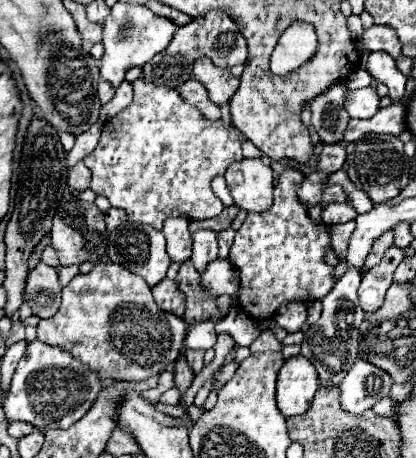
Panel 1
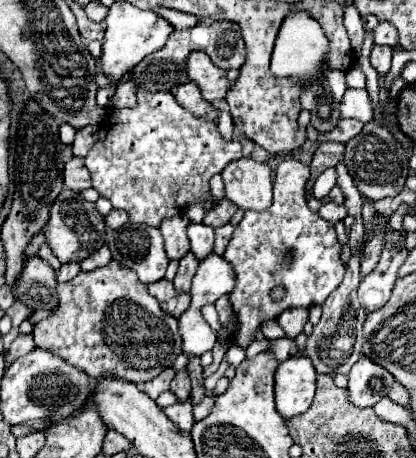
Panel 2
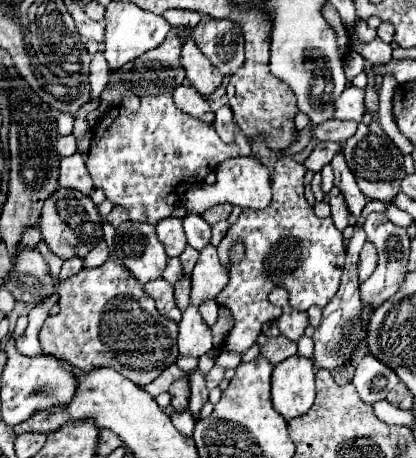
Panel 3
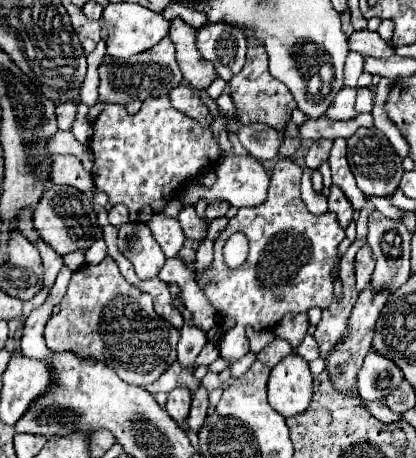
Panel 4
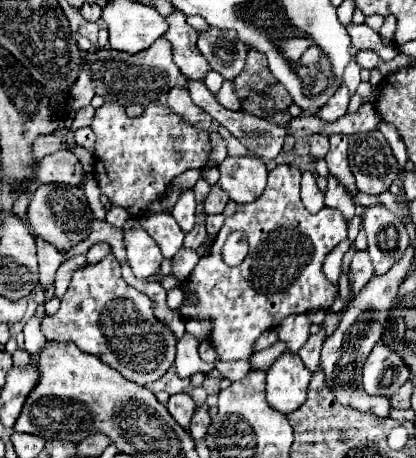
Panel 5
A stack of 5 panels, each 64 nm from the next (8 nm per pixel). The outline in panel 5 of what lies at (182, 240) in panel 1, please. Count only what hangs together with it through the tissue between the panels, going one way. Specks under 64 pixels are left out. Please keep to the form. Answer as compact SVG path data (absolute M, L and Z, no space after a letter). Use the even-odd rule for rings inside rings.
M158 212L158 214L148 214L140 218L140 226L156 240L160 246L164 258L172 258L184 240L182 228L176 224L170 212Z

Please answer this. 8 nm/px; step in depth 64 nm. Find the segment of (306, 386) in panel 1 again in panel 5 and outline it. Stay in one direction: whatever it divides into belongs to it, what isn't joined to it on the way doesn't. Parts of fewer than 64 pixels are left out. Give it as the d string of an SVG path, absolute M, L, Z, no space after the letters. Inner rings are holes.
M284 352L266 370L268 404L278 412L294 412L306 400L310 376L310 370L304 366L298 354Z

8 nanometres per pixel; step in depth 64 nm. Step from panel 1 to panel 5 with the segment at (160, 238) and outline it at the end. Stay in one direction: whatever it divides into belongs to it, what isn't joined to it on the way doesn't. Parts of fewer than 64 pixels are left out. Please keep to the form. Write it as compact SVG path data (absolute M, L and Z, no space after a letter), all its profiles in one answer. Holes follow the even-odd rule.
M140 226L124 232L124 246L128 252L128 264L136 278L148 278L154 274L164 260L160 248Z

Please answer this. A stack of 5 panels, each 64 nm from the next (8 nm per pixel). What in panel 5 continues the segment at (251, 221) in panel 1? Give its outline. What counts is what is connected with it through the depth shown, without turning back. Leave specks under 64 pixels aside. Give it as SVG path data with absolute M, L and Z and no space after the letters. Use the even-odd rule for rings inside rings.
M280 164L272 172L268 172L268 184L264 194L250 204L236 206L238 210L226 218L222 230L212 242L208 256L200 258L184 284L186 292L194 294L196 298L190 300L188 296L184 296L178 312L186 320L196 318L212 324L210 340L220 360L248 360L254 352L254 342L260 338L262 332L274 330L290 314L302 314L316 308L328 310L338 296L338 286L324 276L322 262L332 248L348 238L348 222L344 220L342 212L336 212L334 208L322 208L318 214L310 214L300 200L300 174L302 172L298 168L288 164ZM236 230L242 230L246 234L250 254L240 266L228 266L222 260L222 246L226 238Z

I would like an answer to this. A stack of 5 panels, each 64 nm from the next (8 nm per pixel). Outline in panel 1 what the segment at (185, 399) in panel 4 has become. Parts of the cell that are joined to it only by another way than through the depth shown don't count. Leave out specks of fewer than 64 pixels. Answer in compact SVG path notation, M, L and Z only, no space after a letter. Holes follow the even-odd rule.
M180 356L180 358L176 360L176 368L174 368L174 386L178 388L180 394L184 394L184 392L190 388L192 380L194 380L194 374L192 374L190 366L186 364L186 358Z

